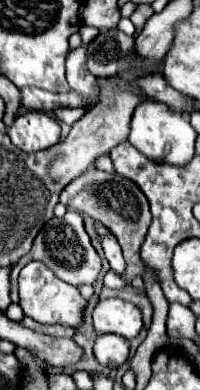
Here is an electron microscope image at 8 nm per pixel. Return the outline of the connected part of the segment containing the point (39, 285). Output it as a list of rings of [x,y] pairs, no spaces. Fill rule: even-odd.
[[[30,262],[22,268],[18,276],[20,284],[20,306],[26,316],[34,318],[40,324],[62,324],[62,326],[80,326],[84,322],[84,310],[86,300],[80,296],[78,288],[72,284],[62,282],[50,268],[46,268],[42,262]]]

